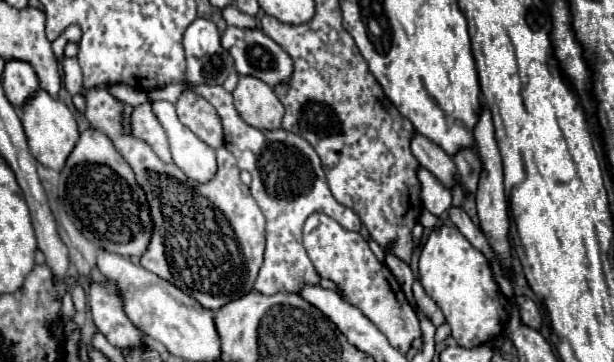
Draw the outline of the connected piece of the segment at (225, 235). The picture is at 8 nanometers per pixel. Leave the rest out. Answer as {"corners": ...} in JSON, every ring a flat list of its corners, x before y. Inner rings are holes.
{"corners":[[100,87,88,91,86,117,94,129,106,133,114,141,146,191,154,219,154,235,148,251,140,259,142,267,170,281,212,311,246,295,254,287,254,279,262,265,266,221,248,187,240,181,234,155,226,147,218,147,216,177,206,185,198,185,178,171,176,165,162,163,144,141,124,131,122,103,112,99,108,91]]}

